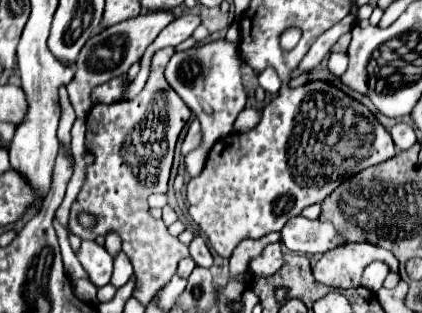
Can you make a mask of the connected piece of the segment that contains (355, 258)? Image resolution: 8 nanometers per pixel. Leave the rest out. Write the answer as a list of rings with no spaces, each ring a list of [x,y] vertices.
[[[347,243],[327,251],[313,267],[313,277],[333,289],[353,289],[361,285],[363,269],[373,259],[381,259],[389,263],[391,271],[399,271],[397,259],[387,249],[371,243]]]

